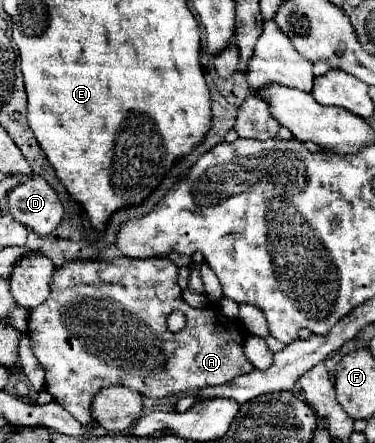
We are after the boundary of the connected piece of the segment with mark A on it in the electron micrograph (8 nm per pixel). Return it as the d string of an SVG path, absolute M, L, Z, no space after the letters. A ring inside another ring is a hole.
M116 258L110 262L74 260L56 268L50 298L30 310L28 336L38 362L46 370L46 392L62 404L82 426L94 424L90 412L94 396L102 388L126 386L146 398L168 398L180 392L200 390L204 386L220 386L232 378L252 372L254 366L244 354L246 332L232 318L224 318L220 308L192 308L182 300L178 286L178 268L168 258L130 260ZM172 310L186 314L186 326L180 332L170 332L166 316Z

